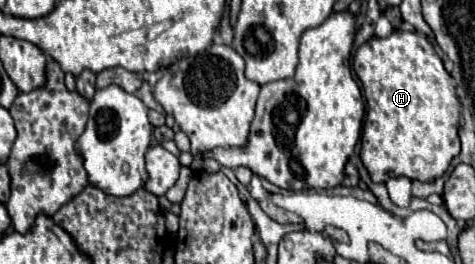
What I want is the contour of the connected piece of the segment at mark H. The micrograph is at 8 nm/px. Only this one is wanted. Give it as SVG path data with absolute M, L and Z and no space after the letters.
M395 30L387 38L373 36L353 56L353 70L357 78L361 78L365 102L367 102L367 118L363 124L361 136L361 160L371 174L373 182L387 182L393 176L405 176L411 180L435 180L443 176L451 164L451 160L459 154L459 100L455 94L453 78L445 72L439 54L433 44L417 32Z

